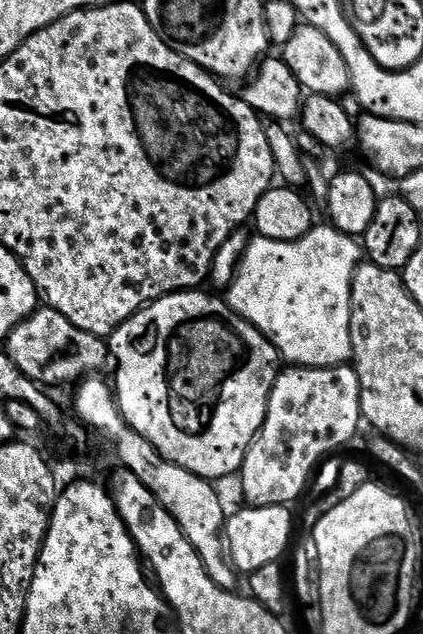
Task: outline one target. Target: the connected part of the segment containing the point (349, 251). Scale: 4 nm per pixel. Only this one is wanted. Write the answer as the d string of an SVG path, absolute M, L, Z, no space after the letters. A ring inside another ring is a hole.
M315 226L306 236L295 242L275 242L271 238L254 235L248 246L245 247L245 253L241 255L237 273L234 274L233 281L230 282L227 289L229 307L235 310L235 314L239 314L244 320L251 322L251 326L259 329L276 346L278 357L282 361L289 360L285 362L311 362L316 356L346 356L350 361L353 358L351 350L351 282L357 265L362 263L363 248L354 237L343 234L338 228L324 227Z

